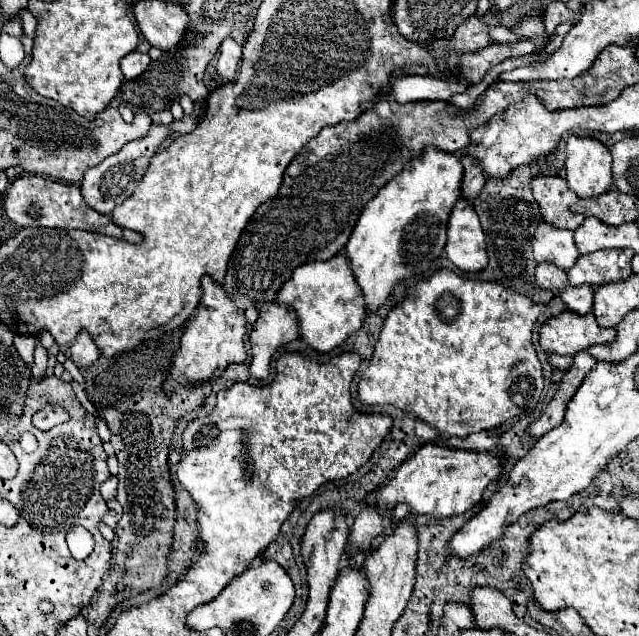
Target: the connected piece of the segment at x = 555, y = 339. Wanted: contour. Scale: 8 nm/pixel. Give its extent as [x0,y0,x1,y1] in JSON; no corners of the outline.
[539,311,617,371]

